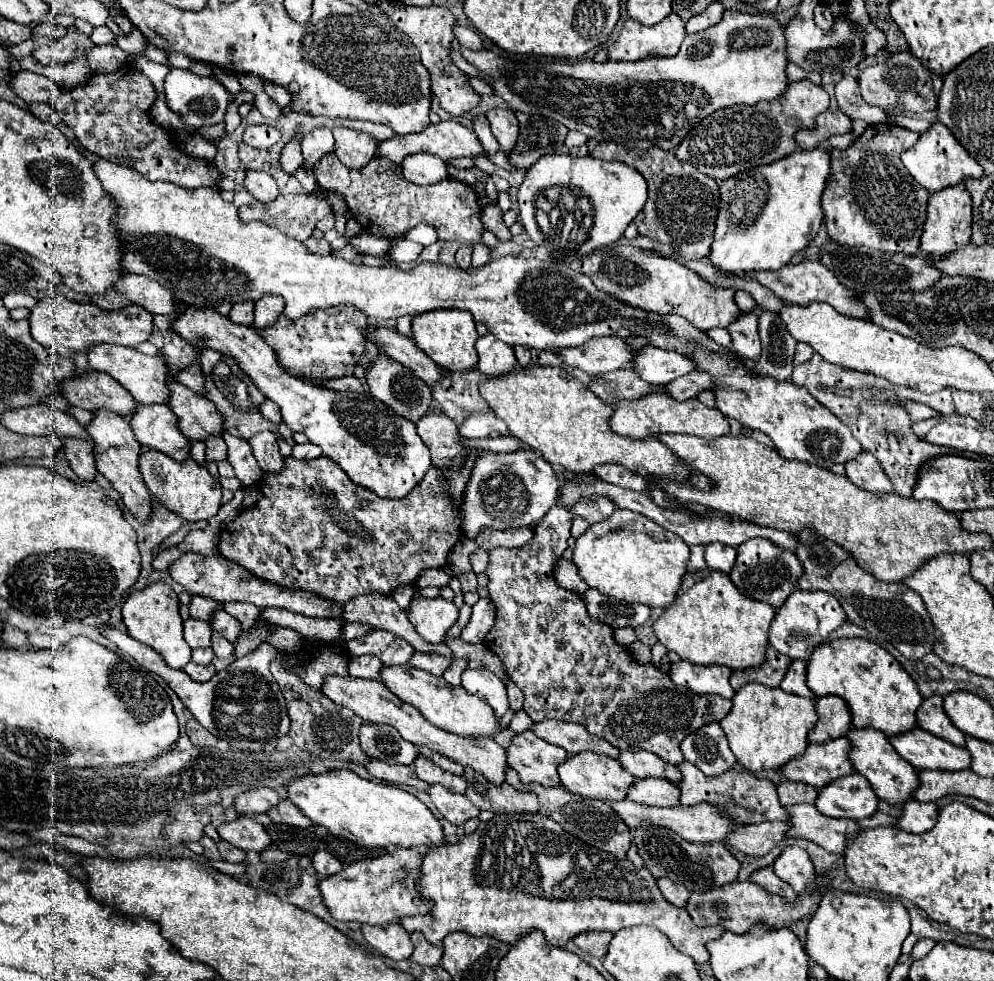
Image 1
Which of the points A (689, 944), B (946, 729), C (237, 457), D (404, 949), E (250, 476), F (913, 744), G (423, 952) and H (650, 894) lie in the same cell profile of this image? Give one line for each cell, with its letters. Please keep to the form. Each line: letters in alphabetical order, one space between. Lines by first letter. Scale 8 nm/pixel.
A H
B
C E
D
F
G

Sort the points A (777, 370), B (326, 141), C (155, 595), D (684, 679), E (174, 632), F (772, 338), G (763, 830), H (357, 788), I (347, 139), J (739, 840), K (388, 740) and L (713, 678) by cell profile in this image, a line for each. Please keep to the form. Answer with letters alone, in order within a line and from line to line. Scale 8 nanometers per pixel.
A F
B
C E
D L
G J
H
I
K

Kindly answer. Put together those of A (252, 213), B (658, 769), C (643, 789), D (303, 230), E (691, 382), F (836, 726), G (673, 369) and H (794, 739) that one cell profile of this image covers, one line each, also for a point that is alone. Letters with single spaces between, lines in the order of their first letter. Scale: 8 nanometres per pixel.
A D
B
C
E
F
G
H

